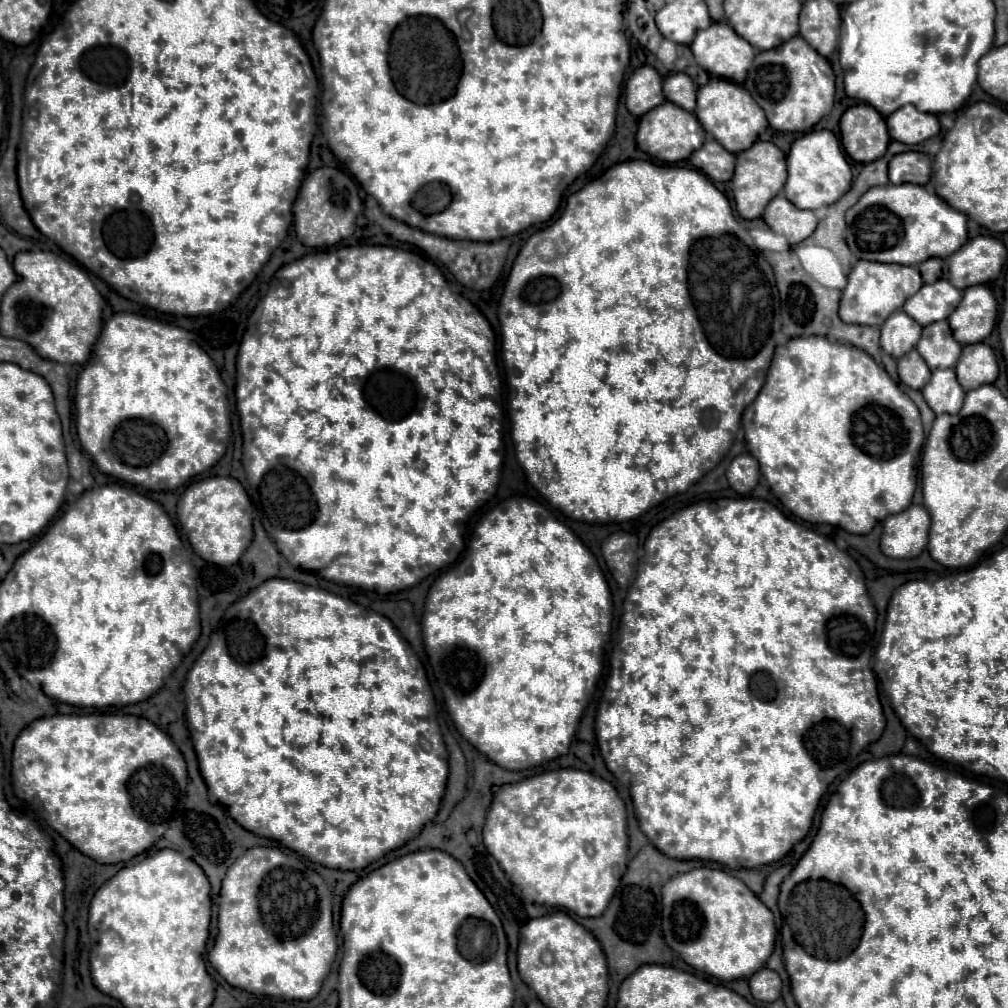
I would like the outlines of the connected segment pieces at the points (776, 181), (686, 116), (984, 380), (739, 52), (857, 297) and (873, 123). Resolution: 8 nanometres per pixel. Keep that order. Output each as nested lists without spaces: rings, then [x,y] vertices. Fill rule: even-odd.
[[[759,140],[749,150],[737,154],[737,166],[735,166],[735,174],[731,180],[737,214],[745,220],[759,218],[763,214],[765,206],[771,202],[771,198],[775,198],[783,190],[785,178],[787,178],[785,154],[773,142]]]
[[[665,102],[665,104],[653,108],[649,114],[645,114],[641,118],[639,130],[637,130],[639,150],[643,150],[645,154],[653,156],[655,160],[661,160],[667,164],[687,160],[695,150],[701,148],[703,140],[705,140],[705,130],[699,124],[697,116],[693,112],[681,110],[679,106],[673,106],[673,102]]]
[[[987,344],[963,346],[959,364],[955,366],[957,380],[965,390],[973,390],[983,384],[993,384],[999,376],[999,366],[993,350]]]
[[[715,22],[709,26],[709,30],[701,30],[697,32],[697,38],[691,44],[693,56],[697,60],[697,64],[707,70],[711,76],[717,78],[725,78],[729,82],[735,84],[743,84],[749,66],[753,64],[755,58],[755,50],[749,42],[745,42],[739,34],[735,34],[735,30],[727,24],[727,22]]]
[[[857,262],[855,270],[847,276],[847,286],[841,296],[839,316],[847,324],[881,326],[889,314],[901,310],[905,300],[911,298],[921,286],[921,274],[915,266],[885,266],[881,262]]]
[[[867,104],[851,106],[841,116],[841,144],[855,162],[873,162],[887,152],[889,134],[885,120]]]

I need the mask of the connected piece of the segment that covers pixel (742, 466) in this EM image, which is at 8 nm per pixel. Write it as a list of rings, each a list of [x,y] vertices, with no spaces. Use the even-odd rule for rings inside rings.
[[[751,454],[737,456],[727,470],[727,480],[729,480],[731,488],[741,496],[749,494],[757,486],[759,476],[761,476],[759,462]]]

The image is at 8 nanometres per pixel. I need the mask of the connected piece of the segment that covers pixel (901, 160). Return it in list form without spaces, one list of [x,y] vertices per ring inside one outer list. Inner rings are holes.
[[[901,152],[889,162],[889,180],[893,184],[927,184],[931,176],[931,158],[923,152]]]

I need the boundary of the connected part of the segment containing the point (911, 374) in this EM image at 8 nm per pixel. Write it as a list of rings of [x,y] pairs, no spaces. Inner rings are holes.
[[[911,350],[903,358],[899,358],[897,370],[899,370],[901,382],[907,384],[909,388],[915,388],[915,390],[921,390],[931,378],[931,370],[925,364],[925,360],[919,356],[917,350]]]

